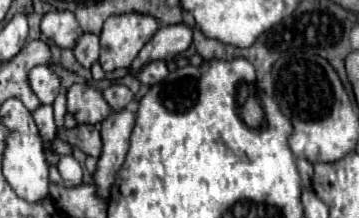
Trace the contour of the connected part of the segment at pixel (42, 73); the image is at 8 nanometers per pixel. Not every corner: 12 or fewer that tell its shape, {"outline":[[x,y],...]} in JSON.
{"outline":[[47,67],[29,71],[33,93],[43,105],[53,105],[59,77]]}

